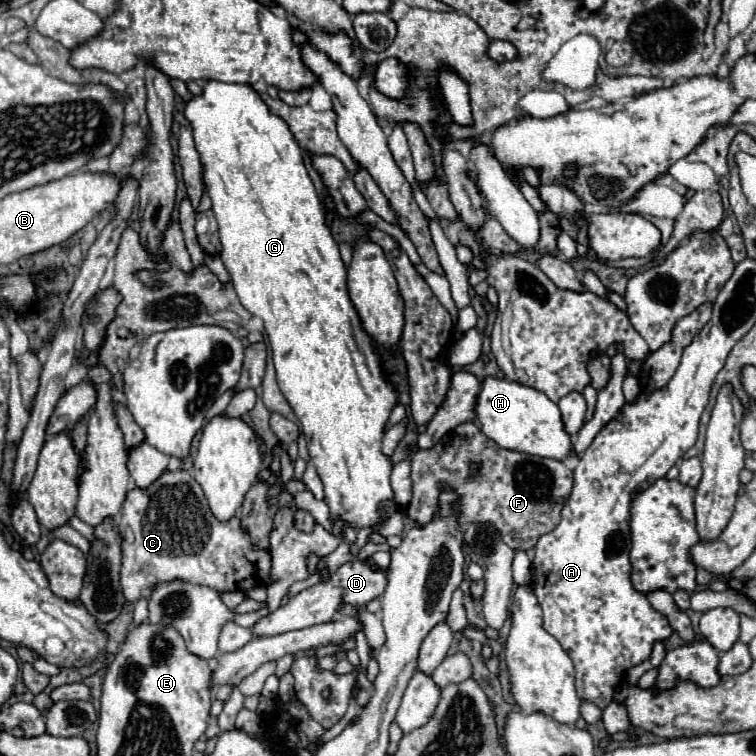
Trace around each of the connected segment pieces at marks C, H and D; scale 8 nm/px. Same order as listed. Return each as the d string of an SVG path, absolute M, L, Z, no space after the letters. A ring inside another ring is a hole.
M187 469L165 471L149 487L127 491L119 515L119 531L123 535L121 587L131 603L149 597L157 583L173 579L209 585L219 593L245 593L251 587L265 587L273 581L269 549L255 549L237 515L225 523L217 521L199 483Z
M487 377L481 383L475 413L477 421L481 423L481 431L503 449L521 451L535 457L551 457L559 461L575 455L571 435L565 431L557 403L553 403L545 393L533 387L509 379Z
M377 551L365 559L351 559L345 565L341 565L335 573L331 573L329 579L297 593L295 597L289 597L285 605L281 605L275 613L259 619L253 625L253 631L257 637L271 637L295 629L305 629L317 623L325 623L337 617L339 605L355 605L355 607L365 607L373 599L381 597L387 585L387 575L389 575L389 561L391 553L389 551ZM375 567L377 569L375 569Z

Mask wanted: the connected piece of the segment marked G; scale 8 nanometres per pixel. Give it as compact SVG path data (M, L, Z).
M207 81L203 95L193 97L185 105L185 117L193 127L195 145L205 167L203 179L219 223L219 239L223 243L219 257L231 275L241 305L251 315L261 317L265 325L279 389L301 423L311 463L325 487L331 519L341 519L353 529L381 527L385 525L381 503L393 501L389 485L393 463L383 455L381 441L397 403L397 387L387 381L377 343L363 329L349 299L345 265L337 241L325 223L321 199L307 175L303 151L287 123L273 115L249 85Z

